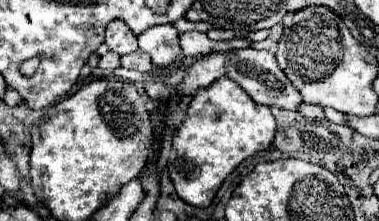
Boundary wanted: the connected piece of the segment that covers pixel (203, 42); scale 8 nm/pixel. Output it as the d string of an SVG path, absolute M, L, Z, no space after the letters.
M198 31L180 33L180 43L188 55L200 55L208 51L226 52L251 46L251 43L243 38L235 38L234 41L210 41L204 33Z

